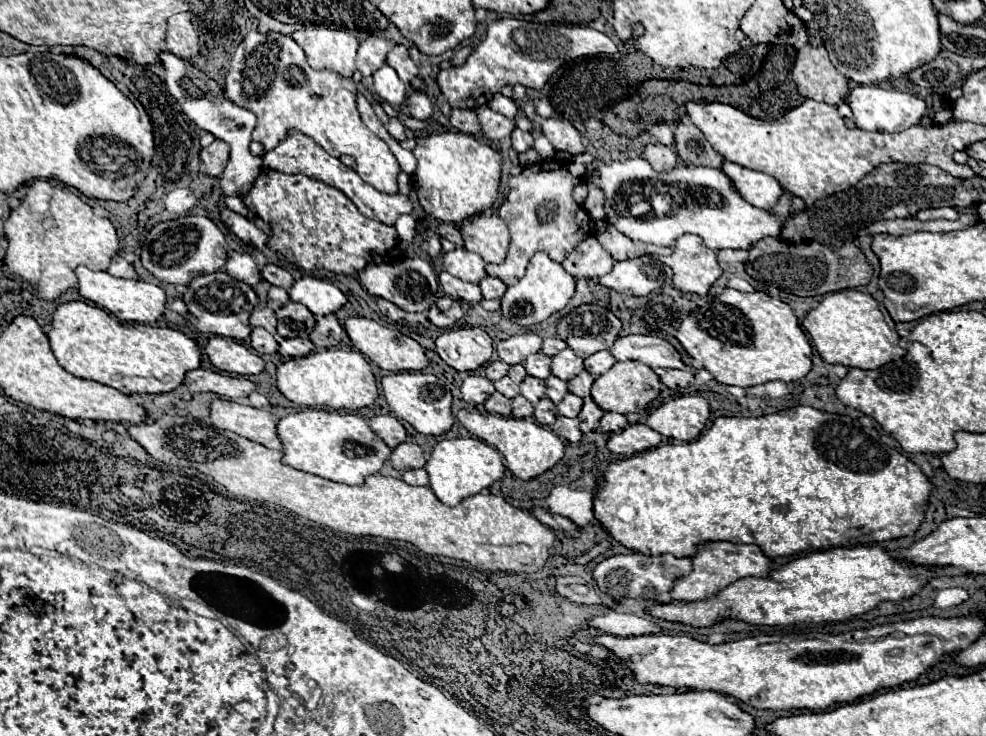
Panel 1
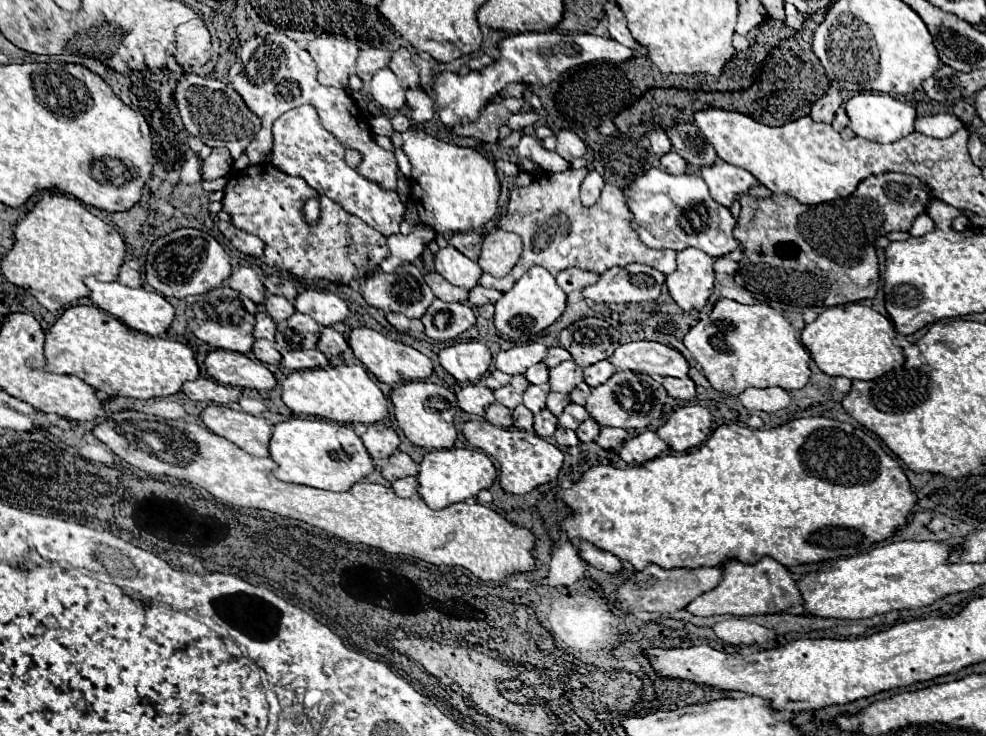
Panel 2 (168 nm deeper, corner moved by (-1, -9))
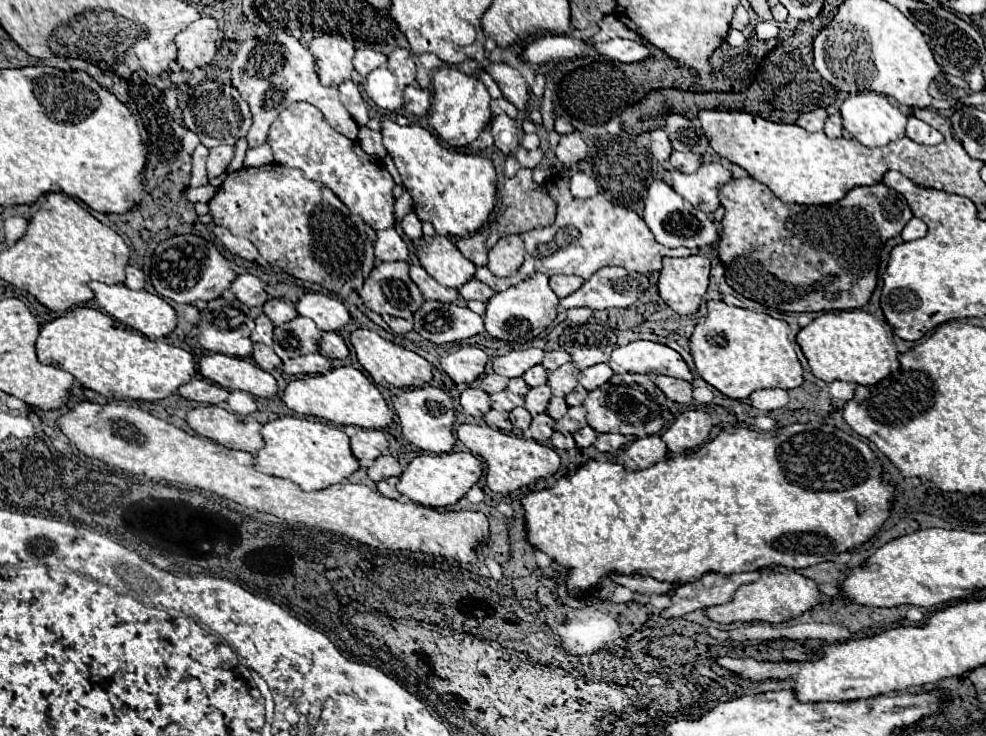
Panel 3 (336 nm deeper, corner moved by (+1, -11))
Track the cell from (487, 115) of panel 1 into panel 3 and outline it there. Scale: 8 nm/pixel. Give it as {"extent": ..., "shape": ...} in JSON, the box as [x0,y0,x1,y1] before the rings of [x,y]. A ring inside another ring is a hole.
{"extent":[492,115,520,153],"shape":[[[500,115],[494,119],[492,123],[492,135],[494,135],[494,143],[502,153],[514,153],[520,147],[520,129],[516,127],[516,121]]]}

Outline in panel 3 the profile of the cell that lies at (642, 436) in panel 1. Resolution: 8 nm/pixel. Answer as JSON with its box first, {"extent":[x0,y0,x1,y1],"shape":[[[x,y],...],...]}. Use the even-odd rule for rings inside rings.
{"extent":[618,435,668,471],"shape":[[[648,435],[648,437],[636,439],[618,457],[618,463],[624,465],[624,469],[630,469],[630,471],[644,469],[644,467],[650,467],[650,465],[658,463],[660,459],[664,459],[666,453],[668,453],[668,447],[660,439],[660,435]]]}

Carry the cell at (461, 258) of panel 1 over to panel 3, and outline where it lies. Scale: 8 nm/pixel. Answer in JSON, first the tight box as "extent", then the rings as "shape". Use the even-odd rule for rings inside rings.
{"extent":[414,237,476,289],"shape":[[[422,237],[414,245],[422,267],[440,285],[460,289],[474,277],[476,265],[468,261],[448,237]]]}

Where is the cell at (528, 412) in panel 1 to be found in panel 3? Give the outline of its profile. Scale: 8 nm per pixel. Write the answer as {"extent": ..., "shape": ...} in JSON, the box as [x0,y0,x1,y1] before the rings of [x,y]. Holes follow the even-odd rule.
{"extent":[510,407,530,431],"shape":[[[516,407],[514,411],[510,411],[510,417],[512,417],[512,425],[518,431],[526,431],[530,427],[530,413],[524,407]]]}

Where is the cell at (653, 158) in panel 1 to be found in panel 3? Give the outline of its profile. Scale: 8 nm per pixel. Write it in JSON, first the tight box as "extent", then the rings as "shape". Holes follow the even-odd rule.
{"extent":[668,151,702,173],"shape":[[[672,151],[670,159],[668,159],[668,169],[678,169],[682,173],[694,173],[702,163],[702,157],[696,153],[680,153],[680,151]]]}

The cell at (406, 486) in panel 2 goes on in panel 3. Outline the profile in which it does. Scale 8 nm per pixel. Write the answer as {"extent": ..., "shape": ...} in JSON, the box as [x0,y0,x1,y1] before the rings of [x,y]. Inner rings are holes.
{"extent":[378,477,400,499],"shape":[[[390,477],[390,479],[384,479],[378,483],[378,491],[384,495],[384,497],[390,497],[390,499],[400,499],[400,491],[396,489],[398,485],[398,477]]]}

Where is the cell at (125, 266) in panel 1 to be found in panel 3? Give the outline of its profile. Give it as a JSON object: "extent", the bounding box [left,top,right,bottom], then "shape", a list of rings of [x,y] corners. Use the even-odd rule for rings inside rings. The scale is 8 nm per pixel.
{"extent":[124,265,144,289],"shape":[[[128,265],[126,267],[126,281],[124,281],[124,285],[128,289],[144,289],[144,273],[138,267]]]}

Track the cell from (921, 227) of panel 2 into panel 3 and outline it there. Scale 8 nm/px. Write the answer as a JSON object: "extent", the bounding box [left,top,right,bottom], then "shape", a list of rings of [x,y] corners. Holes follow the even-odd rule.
{"extent":[902,217,928,241],"shape":[[[912,217],[912,219],[906,223],[906,227],[902,229],[902,239],[904,239],[904,241],[914,241],[914,239],[924,237],[926,231],[928,231],[928,229],[926,229],[926,223],[920,221],[918,217]]]}

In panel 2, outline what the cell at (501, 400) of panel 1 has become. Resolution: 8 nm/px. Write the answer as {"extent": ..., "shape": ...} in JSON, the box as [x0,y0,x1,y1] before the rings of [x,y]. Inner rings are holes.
{"extent":[486,403,512,427],"shape":[[[492,403],[488,409],[486,409],[486,419],[496,425],[496,427],[512,427],[512,411],[508,407],[504,407],[502,403]]]}

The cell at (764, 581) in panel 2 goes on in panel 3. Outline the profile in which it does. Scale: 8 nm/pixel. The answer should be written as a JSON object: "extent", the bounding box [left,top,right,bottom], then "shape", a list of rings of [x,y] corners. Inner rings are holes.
{"extent":[704,567,818,623],"shape":[[[764,567],[760,571],[760,579],[754,583],[746,583],[742,587],[738,587],[738,591],[734,593],[734,599],[730,603],[722,603],[722,605],[714,605],[704,609],[706,617],[716,621],[716,623],[736,623],[736,621],[768,621],[768,623],[784,623],[790,621],[798,615],[802,615],[804,611],[808,611],[810,607],[814,607],[818,603],[818,585],[808,579],[798,575],[792,569],[768,569]]]}

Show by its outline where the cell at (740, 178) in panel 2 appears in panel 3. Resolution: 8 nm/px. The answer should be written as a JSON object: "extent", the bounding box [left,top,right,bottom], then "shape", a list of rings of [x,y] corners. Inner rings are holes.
{"extent":[670,161,732,213],"shape":[[[722,161],[702,163],[702,167],[690,175],[682,171],[670,171],[670,175],[674,191],[704,213],[714,213],[720,207],[718,191],[732,179],[730,165]]]}

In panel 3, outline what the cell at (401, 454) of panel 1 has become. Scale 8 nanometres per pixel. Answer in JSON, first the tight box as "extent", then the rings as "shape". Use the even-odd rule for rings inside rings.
{"extent":[368,455,404,483],"shape":[[[382,455],[368,469],[368,477],[378,483],[378,481],[388,479],[388,477],[400,477],[402,471],[404,471],[404,467],[398,463],[398,459],[394,459],[392,455]]]}

